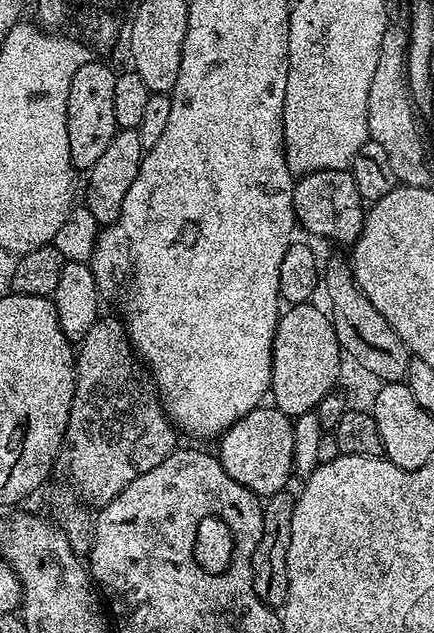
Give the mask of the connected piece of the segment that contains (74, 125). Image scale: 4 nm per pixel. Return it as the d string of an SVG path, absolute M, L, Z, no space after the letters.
M92 59L72 75L72 87L68 87L68 147L70 162L75 170L88 171L104 155L108 143L112 143L118 129L116 115L112 115L112 94L116 92L116 73L104 62Z

